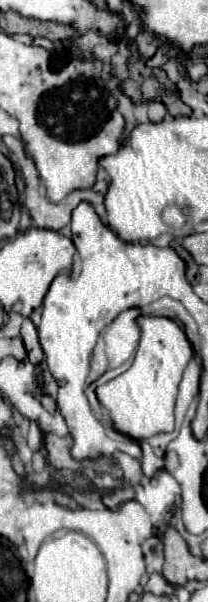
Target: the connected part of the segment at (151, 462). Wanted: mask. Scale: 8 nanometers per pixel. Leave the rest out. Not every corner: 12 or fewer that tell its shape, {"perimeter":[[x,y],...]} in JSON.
{"perimeter":[[143,440],[143,474],[155,474],[165,468],[165,460],[153,454]]}

